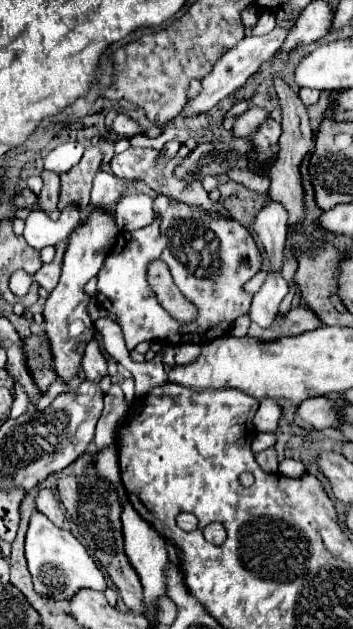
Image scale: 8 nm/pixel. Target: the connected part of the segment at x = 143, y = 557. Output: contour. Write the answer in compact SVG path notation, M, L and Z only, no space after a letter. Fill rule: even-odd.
M132 504L122 506L122 526L124 526L124 550L130 556L130 562L134 564L134 570L138 572L138 576L142 580L144 602L146 602L148 612L152 612L154 604L156 604L156 598L166 594L164 568L170 562L168 552L166 552L166 542L162 540L162 536L158 536L158 532L152 528L152 524L142 520L142 516L138 516L138 512L134 512Z

